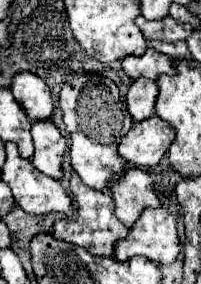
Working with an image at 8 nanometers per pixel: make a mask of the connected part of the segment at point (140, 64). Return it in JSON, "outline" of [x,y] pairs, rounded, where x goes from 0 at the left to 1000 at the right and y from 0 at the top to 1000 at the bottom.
{"outline":[[[736,173],[697,201],[627,201],[607,215],[607,236],[617,236],[627,264],[657,278],[726,271],[726,278],[776,285],[796,264],[866,264],[876,257],[866,215],[836,194],[806,194],[766,173]]]}

